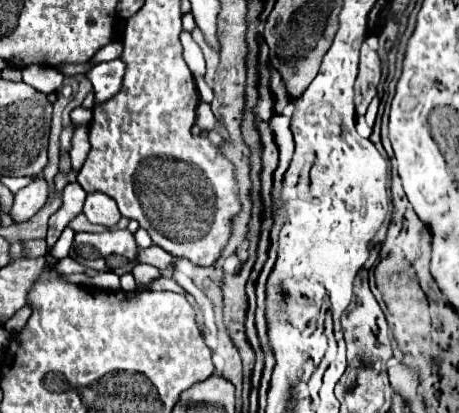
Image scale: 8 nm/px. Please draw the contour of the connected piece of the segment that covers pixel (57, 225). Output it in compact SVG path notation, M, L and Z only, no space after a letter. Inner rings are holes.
M68 183L66 189L64 189L64 203L62 207L50 217L48 221L48 235L46 235L46 241L48 241L48 251L46 251L46 265L56 265L58 259L54 259L50 255L50 249L54 247L54 243L58 241L60 233L64 231L64 227L80 215L82 207L84 207L84 199L86 199L86 193L84 189L80 187L80 183Z

